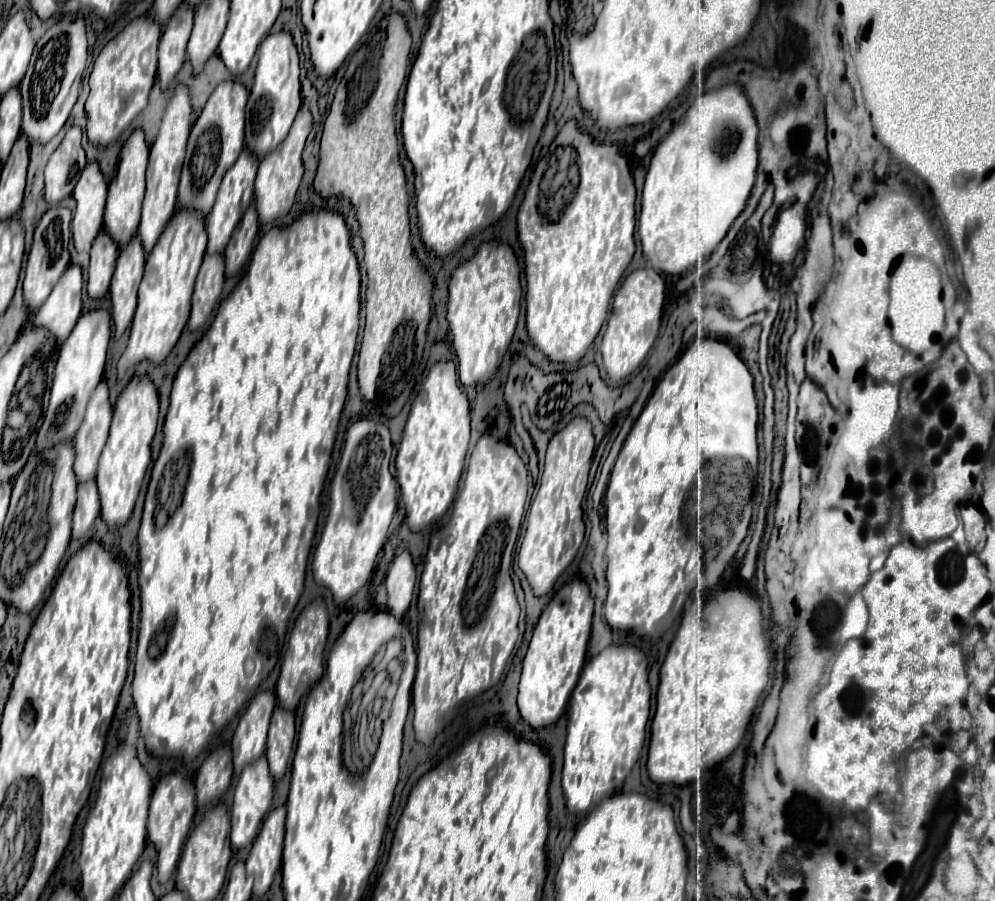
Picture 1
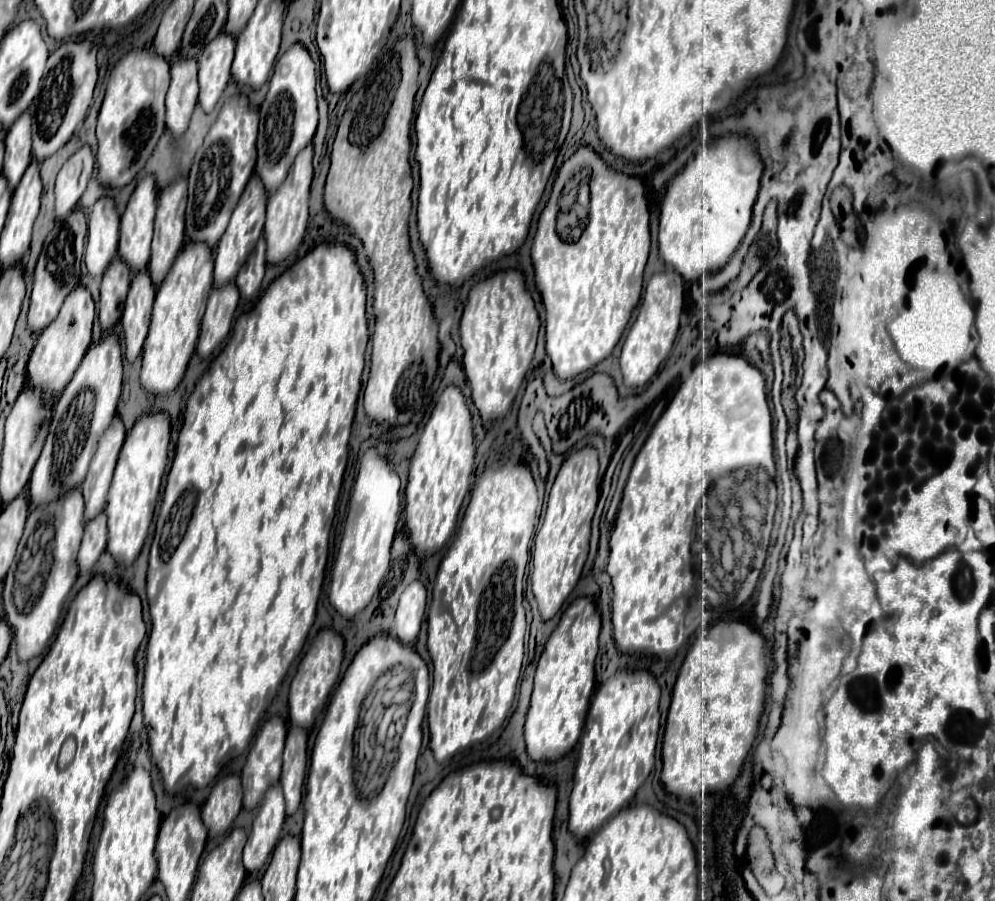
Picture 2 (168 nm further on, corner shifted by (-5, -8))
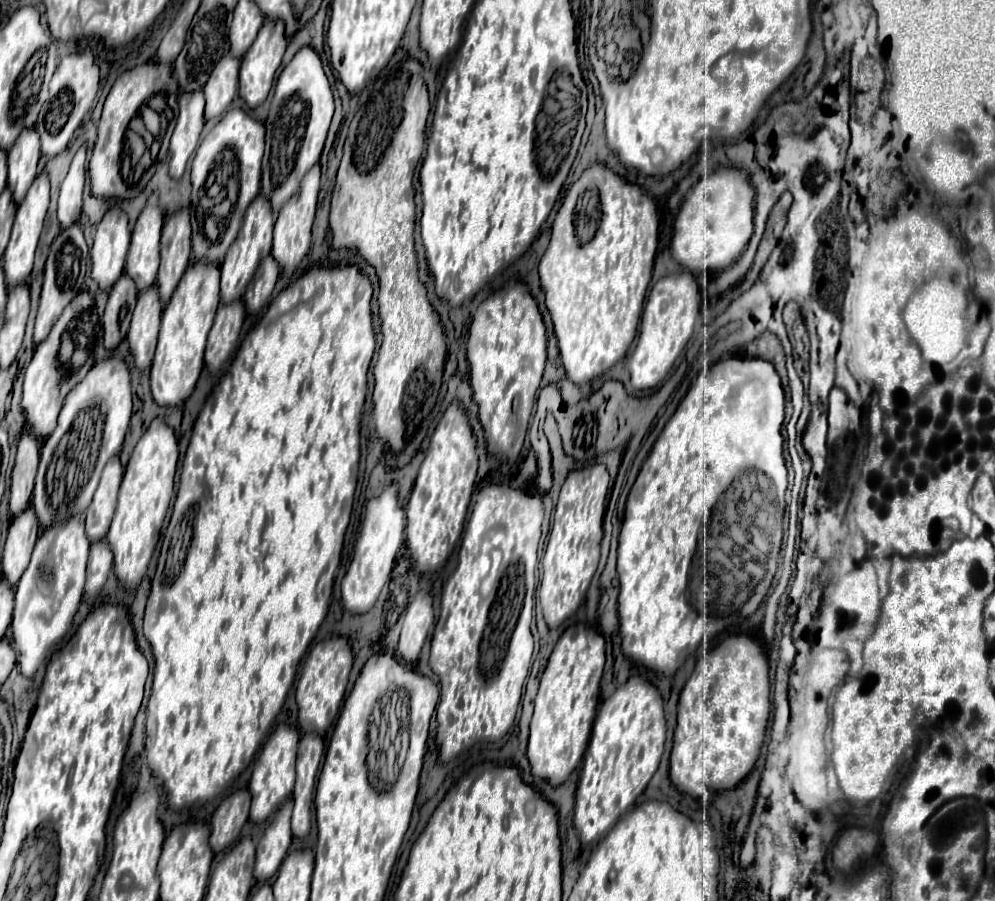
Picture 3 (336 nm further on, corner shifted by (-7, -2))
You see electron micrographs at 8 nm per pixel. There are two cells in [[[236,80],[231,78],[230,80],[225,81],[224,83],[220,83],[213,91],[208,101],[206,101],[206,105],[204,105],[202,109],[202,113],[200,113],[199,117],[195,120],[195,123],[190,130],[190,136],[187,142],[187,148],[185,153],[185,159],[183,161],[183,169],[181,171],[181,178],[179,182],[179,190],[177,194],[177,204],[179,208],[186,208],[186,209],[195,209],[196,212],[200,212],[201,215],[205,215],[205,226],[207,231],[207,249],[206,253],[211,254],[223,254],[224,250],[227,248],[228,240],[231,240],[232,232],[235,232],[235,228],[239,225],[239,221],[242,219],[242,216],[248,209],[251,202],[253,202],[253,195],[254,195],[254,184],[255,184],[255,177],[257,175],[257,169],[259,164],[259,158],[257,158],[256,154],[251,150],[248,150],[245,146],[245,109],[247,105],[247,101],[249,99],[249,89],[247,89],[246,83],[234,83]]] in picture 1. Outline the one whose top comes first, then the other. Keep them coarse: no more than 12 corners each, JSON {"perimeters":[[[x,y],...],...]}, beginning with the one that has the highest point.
{"perimeters":[[[220,83],[190,130],[179,208],[210,213],[245,148],[246,83]],[[245,147],[205,216],[207,254],[223,254],[254,201],[259,158]]]}

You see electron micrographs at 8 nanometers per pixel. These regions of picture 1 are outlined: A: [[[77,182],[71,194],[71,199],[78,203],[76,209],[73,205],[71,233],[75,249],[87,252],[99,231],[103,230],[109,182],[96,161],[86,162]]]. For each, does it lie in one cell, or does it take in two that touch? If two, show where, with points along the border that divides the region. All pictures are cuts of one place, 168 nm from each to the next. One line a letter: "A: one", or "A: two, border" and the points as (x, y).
A: one

